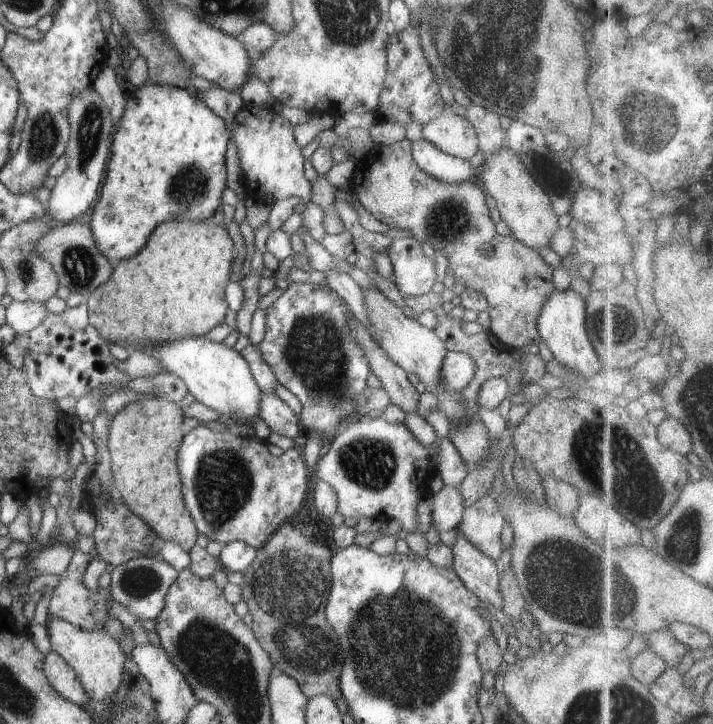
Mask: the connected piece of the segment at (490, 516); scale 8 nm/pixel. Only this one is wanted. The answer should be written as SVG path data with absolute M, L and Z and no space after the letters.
M491 493L482 496L472 506L465 507L457 530L495 563L503 552L501 534L504 523L503 514Z

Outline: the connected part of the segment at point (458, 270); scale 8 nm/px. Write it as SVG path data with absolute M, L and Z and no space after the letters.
M405 138L394 144L390 144L389 146L375 145L372 152L370 152L364 158L364 160L362 160L361 163L354 168L354 174L352 174L349 186L356 193L356 198L360 200L360 204L362 204L363 208L368 210L368 212L370 212L370 214L374 216L376 220L392 228L411 232L410 238L418 240L421 245L428 243L432 245L436 251L439 248L440 254L444 254L448 260L447 271L453 274L456 283L460 282L466 286L466 289L481 292L484 294L484 296L486 296L489 302L488 311L491 320L489 331L498 340L500 340L502 344L505 344L506 346L512 347L514 349L523 348L525 350L527 348L526 346L539 344L540 339L538 338L538 329L536 328L536 318L538 318L538 314L540 314L540 308L544 306L544 302L548 300L548 296L550 296L554 290L557 290L553 283L553 268L544 261L540 253L526 246L523 242L520 242L514 236L505 237L496 233L494 222L492 219L490 219L489 209L484 198L485 192L483 191L480 184L474 181L452 182L452 184L450 184L450 182L442 182L442 180L438 180L438 178L433 178L433 176L430 176L430 174L426 174L426 172L420 170L420 167L418 167L416 162L414 162L414 157L412 156L412 146L410 146L410 141Z

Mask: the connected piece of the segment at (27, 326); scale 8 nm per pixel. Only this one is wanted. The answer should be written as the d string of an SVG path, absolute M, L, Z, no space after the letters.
M13 301L6 308L6 324L17 334L26 333L36 328L48 314L44 303L34 301Z

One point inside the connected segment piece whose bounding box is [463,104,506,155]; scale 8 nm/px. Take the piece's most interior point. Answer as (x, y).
(490, 136)

